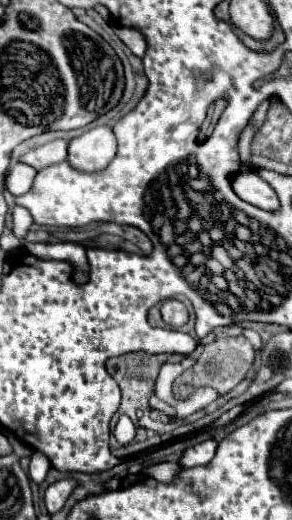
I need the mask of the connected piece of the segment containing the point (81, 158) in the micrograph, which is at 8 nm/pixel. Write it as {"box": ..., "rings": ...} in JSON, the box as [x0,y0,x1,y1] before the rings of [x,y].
{"box":[67,126,117,172],"rings":[[[97,126],[69,142],[67,162],[79,172],[101,172],[117,152],[115,134],[109,126]]]}

